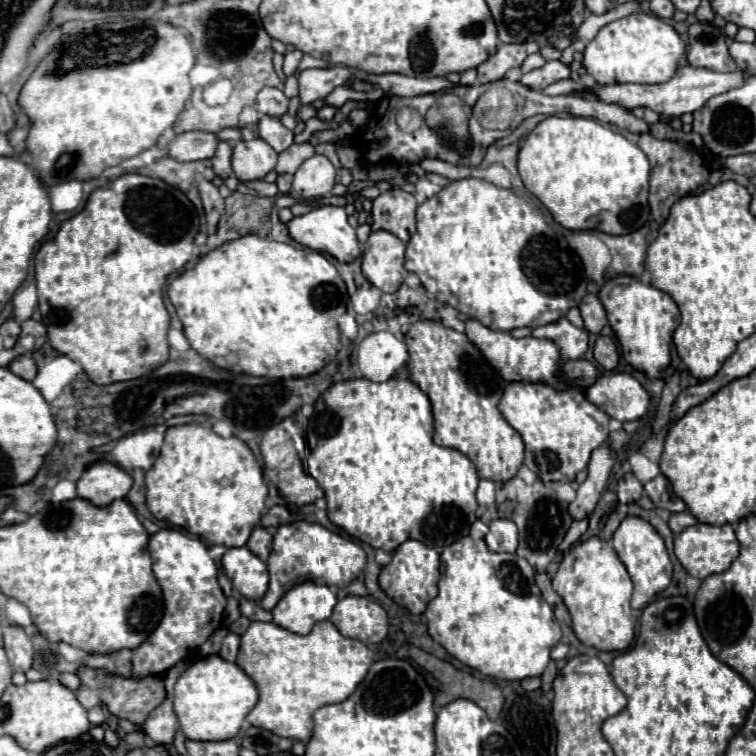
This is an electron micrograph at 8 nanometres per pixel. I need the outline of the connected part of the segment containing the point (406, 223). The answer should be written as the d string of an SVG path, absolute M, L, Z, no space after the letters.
M393 188L389 192L379 194L373 200L373 230L387 230L401 238L403 242L409 242L409 238L415 232L415 210L417 200L413 194Z

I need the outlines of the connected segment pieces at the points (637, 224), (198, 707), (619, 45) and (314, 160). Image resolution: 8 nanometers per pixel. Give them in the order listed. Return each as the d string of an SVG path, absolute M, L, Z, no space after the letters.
M547 116L541 120L523 140L523 146L519 150L519 174L525 184L525 188L537 196L543 206L553 214L555 222L569 230L599 230L605 234L629 234L639 230L649 220L649 206L647 206L647 194L649 194L649 160L647 156L637 148L637 143L629 141L628 133L621 134L617 127L611 124L602 124L594 118L579 118L579 116Z
M219 654L205 656L193 662L177 680L173 692L173 708L179 718L181 732L189 740L229 740L233 738L249 714L249 710L257 704L259 690L255 682L239 668L235 662L223 660Z
M633 12L627 18L605 24L585 48L583 66L599 84L659 84L673 78L687 44L681 34L655 14Z
M313 154L307 158L293 176L293 192L301 198L325 196L335 184L335 166L327 156Z

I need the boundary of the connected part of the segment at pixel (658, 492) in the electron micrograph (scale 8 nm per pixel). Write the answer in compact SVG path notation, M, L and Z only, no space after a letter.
M663 474L649 480L645 484L645 492L657 508L667 508L669 512L683 512L685 510L685 502L681 498L677 498L677 494L669 486L669 480Z

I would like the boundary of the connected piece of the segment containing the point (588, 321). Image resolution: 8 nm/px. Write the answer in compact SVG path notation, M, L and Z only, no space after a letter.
M587 294L587 296L581 300L579 310L581 310L581 318L583 318L583 322L585 322L585 328L587 328L591 334L599 334L601 328L607 324L605 308L603 308L601 300L599 300L595 294Z

